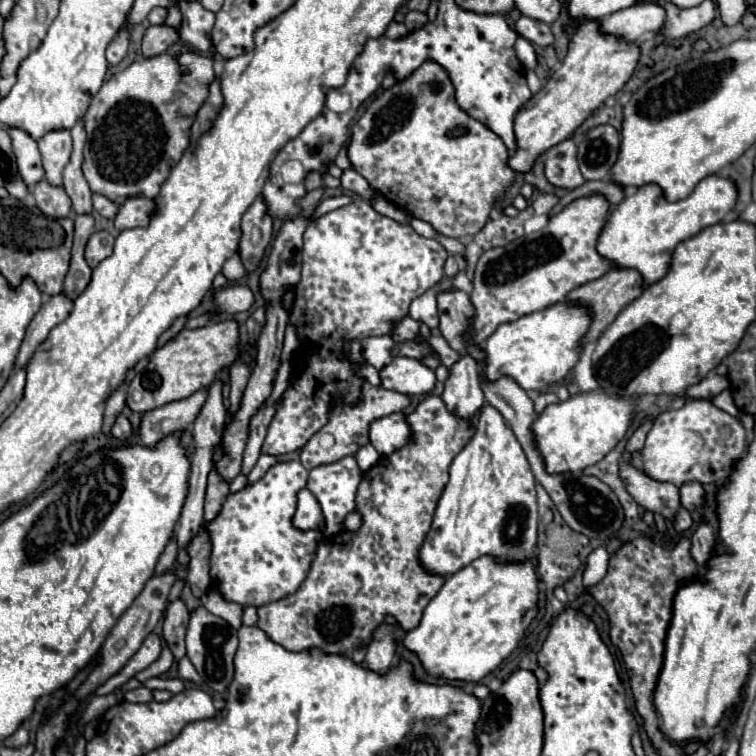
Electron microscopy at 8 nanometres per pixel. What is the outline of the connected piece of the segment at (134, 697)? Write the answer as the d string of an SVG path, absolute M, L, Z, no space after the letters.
M139 687L139 689L125 693L125 701L131 701L131 703L149 703L151 699L153 699L153 695L147 687Z

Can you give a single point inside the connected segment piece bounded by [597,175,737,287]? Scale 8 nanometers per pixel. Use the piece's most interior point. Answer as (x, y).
(642, 231)

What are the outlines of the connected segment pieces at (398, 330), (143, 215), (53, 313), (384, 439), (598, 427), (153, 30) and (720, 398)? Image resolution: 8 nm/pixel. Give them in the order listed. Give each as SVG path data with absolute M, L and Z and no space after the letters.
M409 315L401 319L401 323L395 325L393 337L401 341L413 341L419 335L419 321L413 321Z
M131 197L129 201L119 205L119 211L115 215L115 227L119 231L131 229L131 227L145 227L153 209L155 209L153 199Z
M55 295L51 297L39 311L37 315L33 317L33 321L29 323L27 327L27 333L25 333L25 339L23 339L23 345L19 349L19 355L17 355L17 361L15 361L15 371L17 369L25 369L25 365L29 363L31 355L35 353L37 345L41 341L45 341L45 337L49 335L49 331L53 327L57 327L71 311L73 303L71 299L67 299L65 295Z
M391 413L373 421L369 439L381 457L401 449L401 445L409 441L409 425L405 425L405 413Z
M603 389L577 393L567 401L553 403L533 423L533 433L537 447L545 459L549 473L579 471L601 461L627 433L637 397L625 399L611 395Z
M161 23L161 25L151 25L145 31L143 37L143 55L153 57L159 53L165 53L173 43L179 41L179 31Z
M729 389L721 391L721 393L719 393L717 397L713 397L711 401L713 401L713 405L715 405L715 407L719 407L721 411L725 411L725 413L729 413L729 415L733 415L733 417L739 417L739 409L735 407L733 397L731 397L731 391L729 391Z

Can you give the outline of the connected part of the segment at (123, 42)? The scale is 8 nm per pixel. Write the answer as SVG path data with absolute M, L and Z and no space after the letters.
M121 29L117 33L117 37L107 47L107 63L109 65L117 65L125 57L127 45L129 45L129 31L127 29Z

